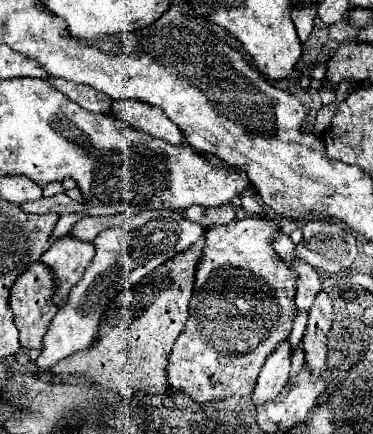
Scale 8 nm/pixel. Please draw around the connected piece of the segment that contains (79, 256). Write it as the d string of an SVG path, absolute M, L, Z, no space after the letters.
M70 234L54 238L50 248L42 254L40 260L54 270L54 276L58 280L58 294L56 294L58 306L66 304L72 284L76 284L84 276L88 264L92 262L92 256L94 256L92 242L74 238Z

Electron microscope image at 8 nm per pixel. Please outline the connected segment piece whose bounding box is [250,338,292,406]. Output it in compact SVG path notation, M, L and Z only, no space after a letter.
M286 338L282 344L278 344L276 352L272 352L258 376L258 384L252 394L252 406L262 404L264 400L274 400L282 388L288 384L290 376L290 364L292 364L292 346Z

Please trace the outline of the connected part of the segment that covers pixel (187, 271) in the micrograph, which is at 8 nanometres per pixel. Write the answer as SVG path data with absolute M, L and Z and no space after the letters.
M204 238L164 262L156 272L144 276L136 288L124 290L104 312L100 336L96 336L96 342L100 342L98 348L76 352L54 364L50 370L56 374L86 374L106 390L130 386L134 390L146 388L152 394L164 394L168 386L168 358L176 336L180 336L188 320L188 304L194 294L196 266L202 258L202 248Z

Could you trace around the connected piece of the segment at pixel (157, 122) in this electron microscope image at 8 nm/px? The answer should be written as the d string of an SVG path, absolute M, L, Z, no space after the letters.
M114 100L112 112L136 130L150 132L152 136L164 138L170 144L182 142L180 128L176 128L176 124L162 112L162 108L148 106L148 102L144 104L140 100Z

